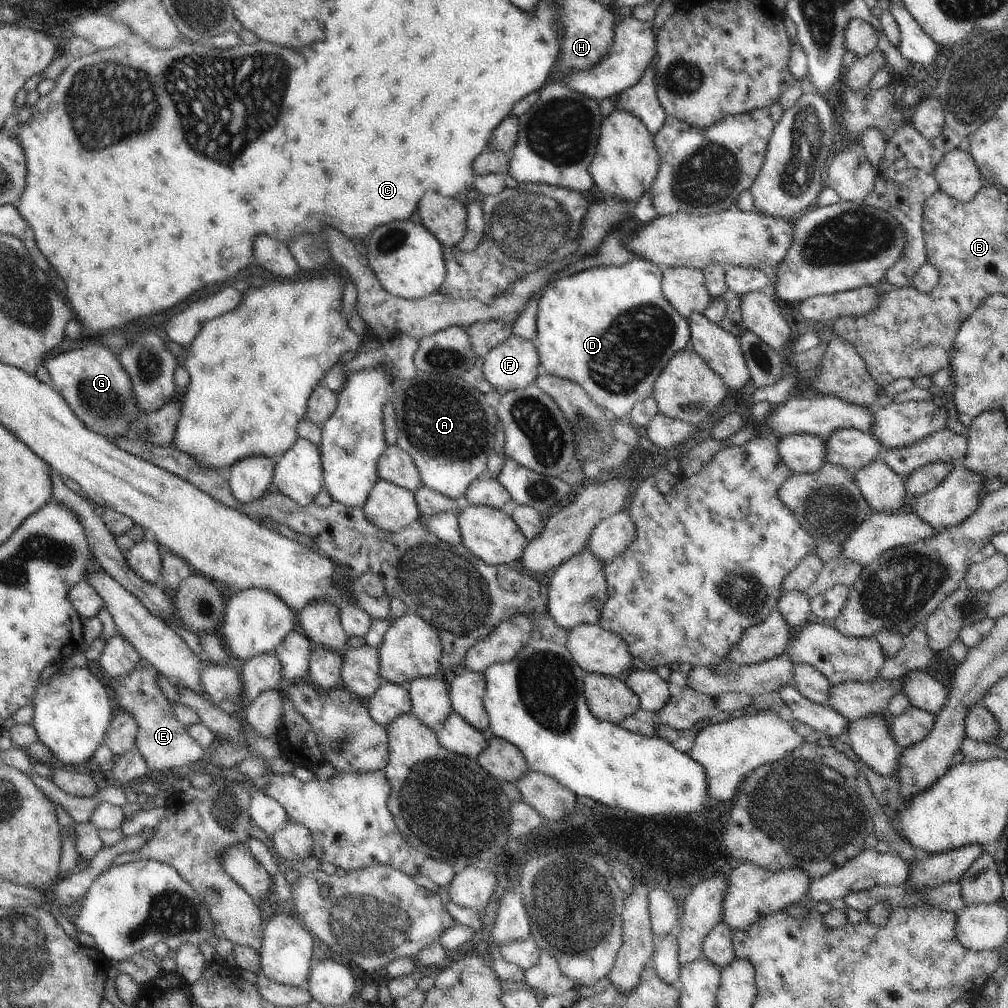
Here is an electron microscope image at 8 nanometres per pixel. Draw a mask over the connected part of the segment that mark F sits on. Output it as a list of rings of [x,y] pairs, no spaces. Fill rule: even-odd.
[[[512,332],[488,351],[482,370],[497,392],[503,395],[534,383],[539,377],[540,361],[536,344]]]

